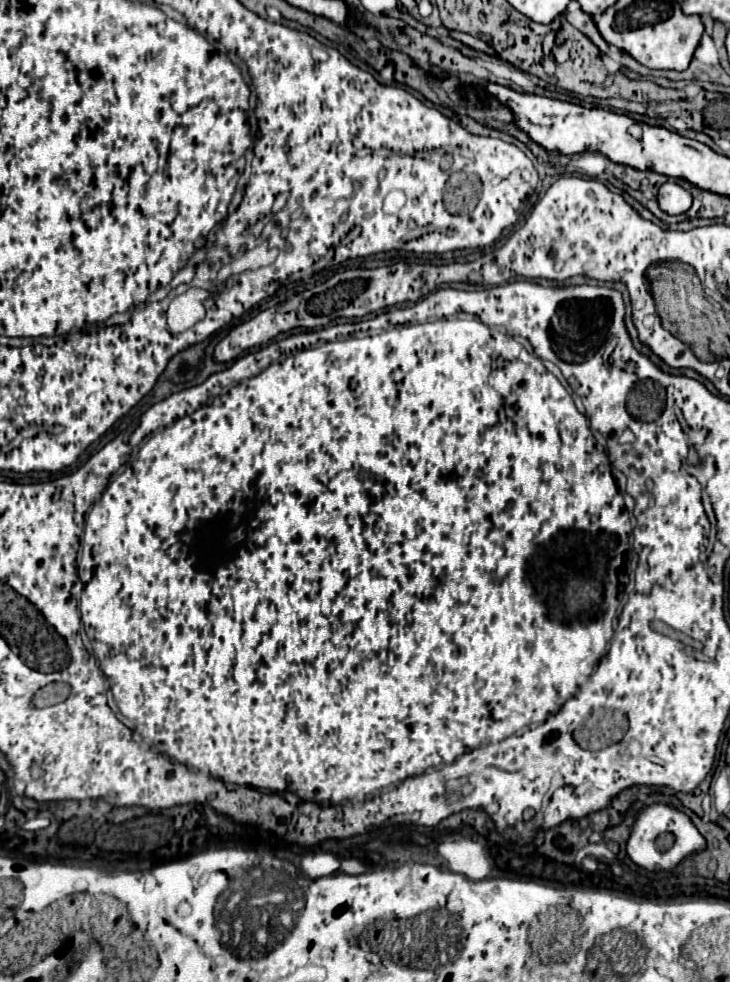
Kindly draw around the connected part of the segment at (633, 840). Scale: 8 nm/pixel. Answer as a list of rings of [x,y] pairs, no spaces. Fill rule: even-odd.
[[[653,804],[653,806],[647,806],[641,810],[641,814],[637,816],[637,822],[633,826],[633,832],[631,832],[631,838],[627,842],[627,854],[629,858],[645,868],[645,870],[671,870],[675,868],[681,860],[693,856],[693,854],[699,854],[705,850],[705,838],[699,834],[699,830],[695,828],[695,824],[679,810],[671,808],[671,806],[665,806],[665,804]],[[661,832],[671,832],[675,834],[675,844],[673,848],[665,850],[665,852],[659,852],[655,848],[655,838],[661,834]]]

